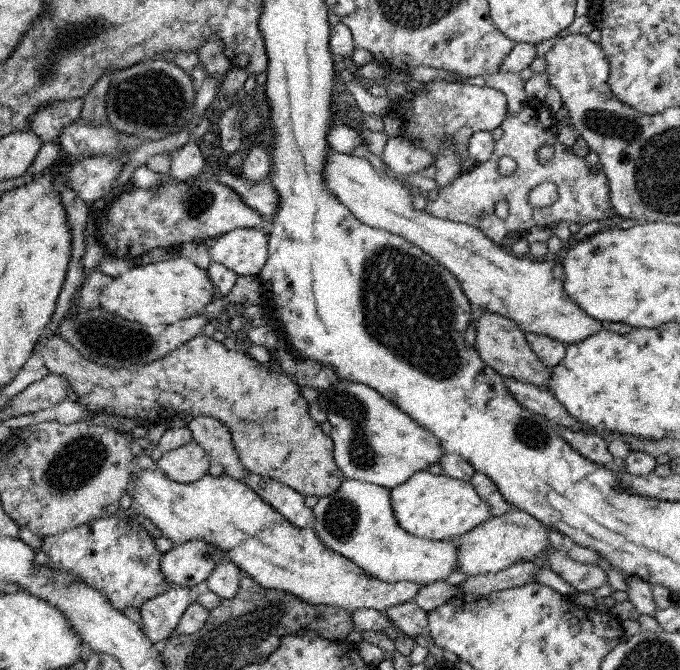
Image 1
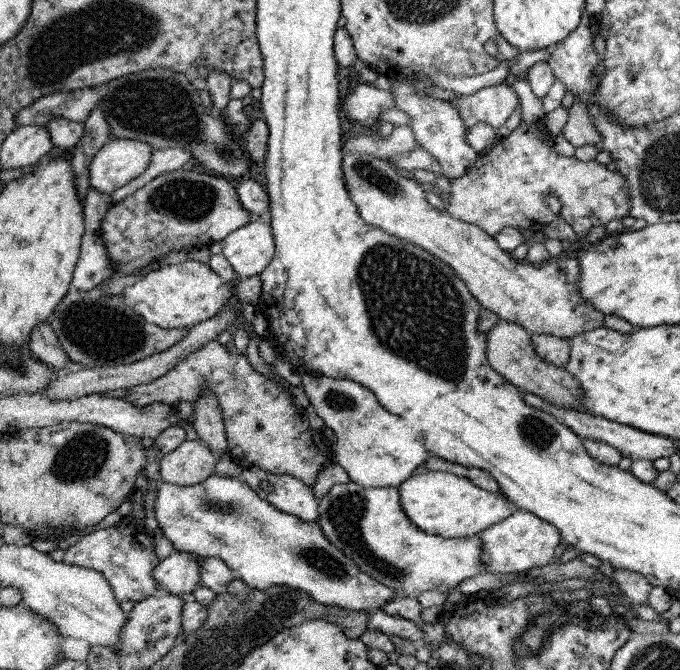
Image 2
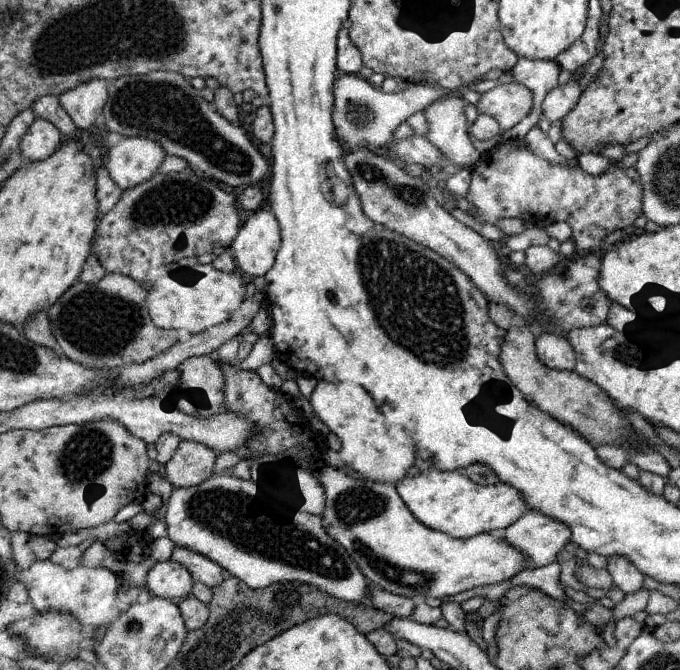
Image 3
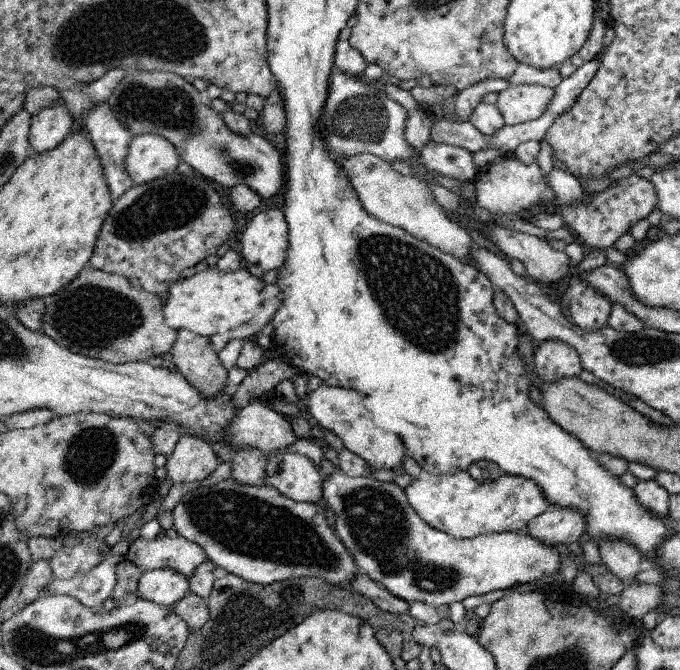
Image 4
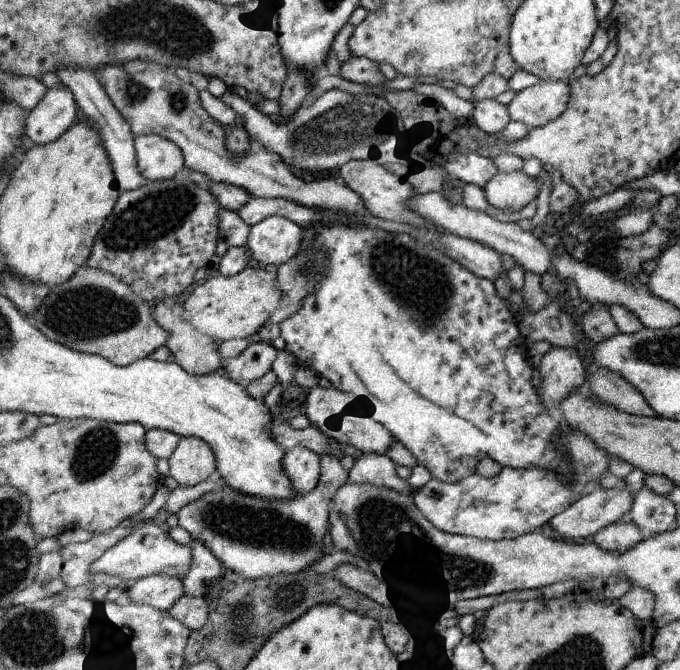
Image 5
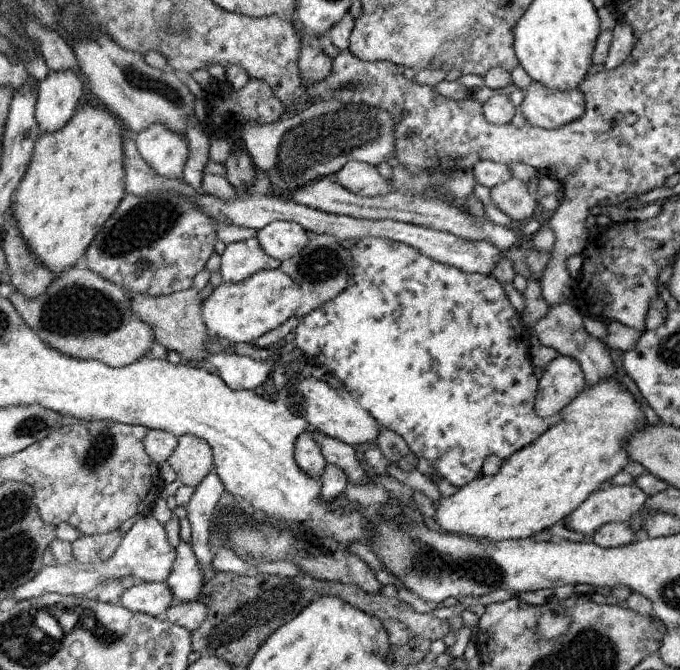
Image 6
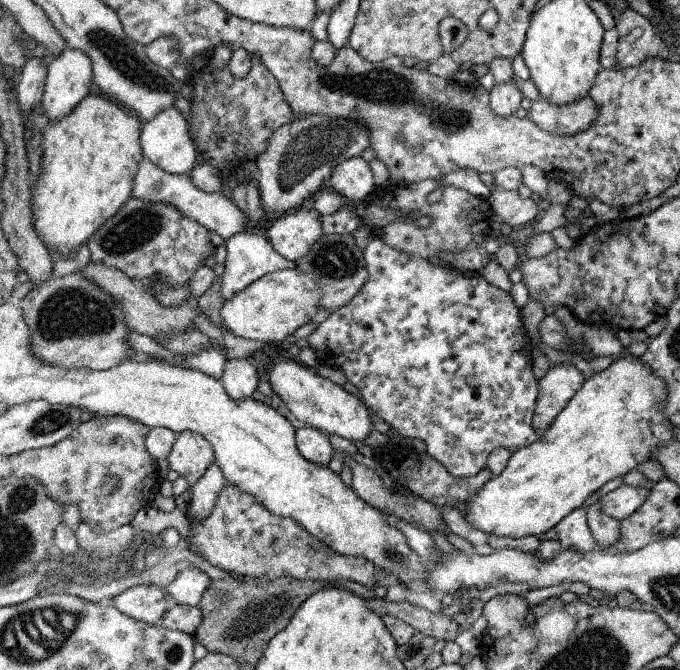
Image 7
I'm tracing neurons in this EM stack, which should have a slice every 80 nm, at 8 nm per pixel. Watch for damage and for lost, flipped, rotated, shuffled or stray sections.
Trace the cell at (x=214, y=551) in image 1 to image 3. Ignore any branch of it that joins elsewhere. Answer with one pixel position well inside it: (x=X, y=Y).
(x=167, y=581)

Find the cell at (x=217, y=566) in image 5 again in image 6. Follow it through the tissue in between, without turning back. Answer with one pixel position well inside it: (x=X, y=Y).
(x=208, y=494)

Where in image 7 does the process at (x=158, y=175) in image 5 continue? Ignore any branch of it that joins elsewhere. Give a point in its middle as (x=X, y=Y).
(x=166, y=141)

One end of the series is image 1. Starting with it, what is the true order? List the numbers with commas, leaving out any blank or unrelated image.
1, 2, 3, 4, 5, 6, 7

